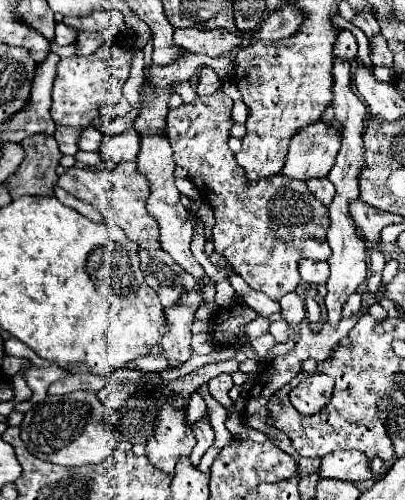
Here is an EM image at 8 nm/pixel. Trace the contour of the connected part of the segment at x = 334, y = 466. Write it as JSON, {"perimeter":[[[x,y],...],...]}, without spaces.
{"perimeter":[[[336,450],[330,452],[326,458],[322,458],[318,476],[344,482],[362,482],[372,478],[372,472],[370,472],[370,462],[360,452]]]}

